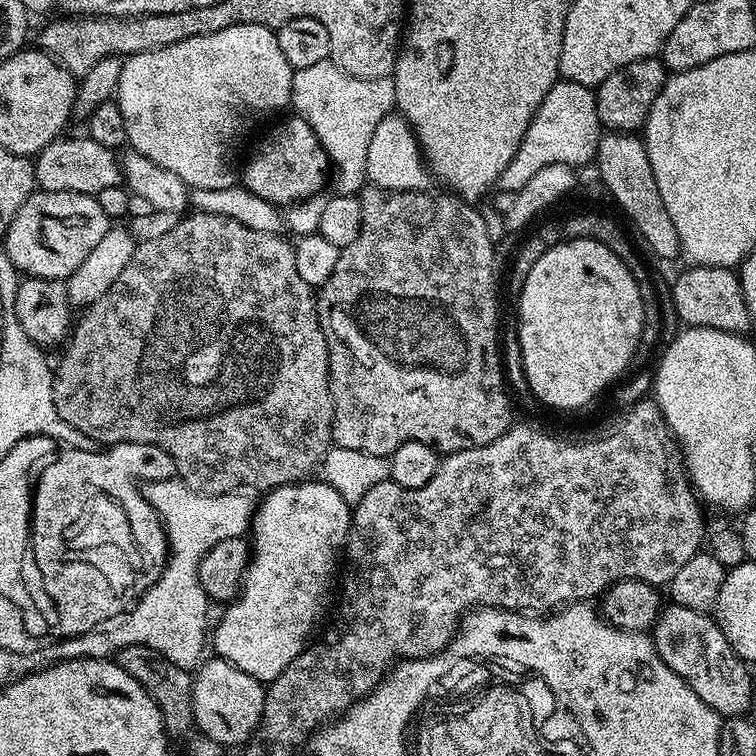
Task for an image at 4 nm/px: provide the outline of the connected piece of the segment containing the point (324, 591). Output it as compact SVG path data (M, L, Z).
M297 482L295 484L283 484L280 488L273 488L267 493L268 496L264 501L259 501L258 507L255 509L252 523L250 525L250 555L248 558L247 568L244 570L243 579L240 581L239 589L234 599L225 607L224 617L220 621L215 621L214 627L210 632L210 644L216 647L215 655L221 660L230 662L234 666L238 666L238 670L242 670L246 674L250 674L255 680L261 682L270 682L274 678L278 678L278 674L282 674L282 670L286 670L286 666L290 666L290 662L294 662L294 658L298 658L298 654L302 654L305 648L309 647L310 641L313 639L312 631L320 624L320 619L328 612L328 603L333 603L334 588L332 592L332 579L337 579L338 564L336 568L336 559L341 559L342 549L345 547L348 539L348 527L352 521L352 513L350 505L344 501L342 494L338 494L338 490L334 490L330 485L323 482L317 484L308 484L309 482Z

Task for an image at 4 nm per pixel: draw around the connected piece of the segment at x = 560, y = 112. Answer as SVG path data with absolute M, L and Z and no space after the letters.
M557 79L556 84L550 86L546 98L542 98L542 106L538 106L522 138L522 146L518 146L518 154L514 154L514 158L510 158L510 166L502 170L498 181L499 191L520 192L522 186L526 186L526 182L530 182L530 178L534 178L534 174L546 166L591 165L595 161L601 135L602 125L598 118L595 91L578 82Z

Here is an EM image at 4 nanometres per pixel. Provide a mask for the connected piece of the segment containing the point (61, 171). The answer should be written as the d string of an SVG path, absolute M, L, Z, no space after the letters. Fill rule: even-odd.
M80 134L77 140L57 138L35 157L36 187L41 192L73 192L96 197L106 186L121 186L122 164L117 153Z

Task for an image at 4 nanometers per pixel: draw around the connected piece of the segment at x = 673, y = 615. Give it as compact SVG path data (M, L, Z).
M669 603L661 611L656 627L651 629L650 635L662 662L670 666L670 670L674 670L678 678L686 681L690 690L694 690L694 694L698 694L698 698L702 698L702 702L706 702L706 706L713 708L720 717L743 716L749 711L747 708L752 704L752 676L748 673L749 665L738 654L734 654L730 642L726 642L726 634L722 634L722 630L709 613Z

